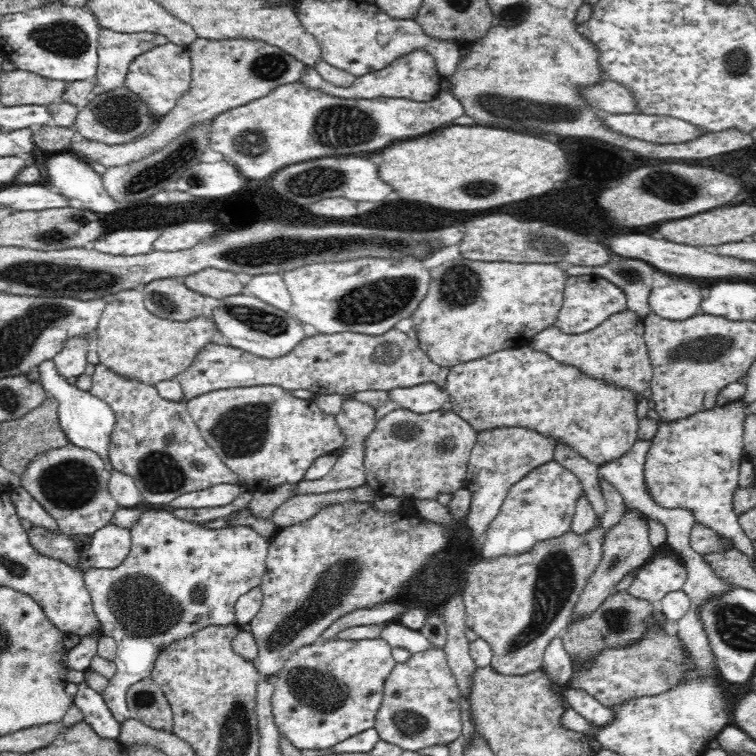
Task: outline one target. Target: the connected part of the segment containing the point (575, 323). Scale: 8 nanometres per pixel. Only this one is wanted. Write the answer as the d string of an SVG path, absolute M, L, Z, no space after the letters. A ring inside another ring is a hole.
M597 275L571 276L566 282L564 304L556 319L555 327L563 334L583 334L597 328L600 324L618 312L627 310L624 292L608 280Z

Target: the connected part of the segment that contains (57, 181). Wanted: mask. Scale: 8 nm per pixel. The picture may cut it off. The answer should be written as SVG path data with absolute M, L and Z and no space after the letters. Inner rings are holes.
M69 151L54 153L46 162L46 182L69 198L70 207L76 207L80 210L90 210L92 212L114 212L122 208L122 202L111 198L103 185L103 178L92 169L92 166L84 159L76 157Z

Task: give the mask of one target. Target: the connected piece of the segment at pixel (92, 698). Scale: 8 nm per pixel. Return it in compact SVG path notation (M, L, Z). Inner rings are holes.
M83 680L77 685L77 692L73 697L73 704L82 711L83 720L104 739L116 741L120 746L121 723L118 722L108 708L101 693L90 688Z

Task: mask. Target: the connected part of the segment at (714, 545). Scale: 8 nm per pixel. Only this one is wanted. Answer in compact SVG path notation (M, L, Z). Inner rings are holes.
M699 522L691 528L689 539L692 551L702 556L738 551L731 538L726 538Z

